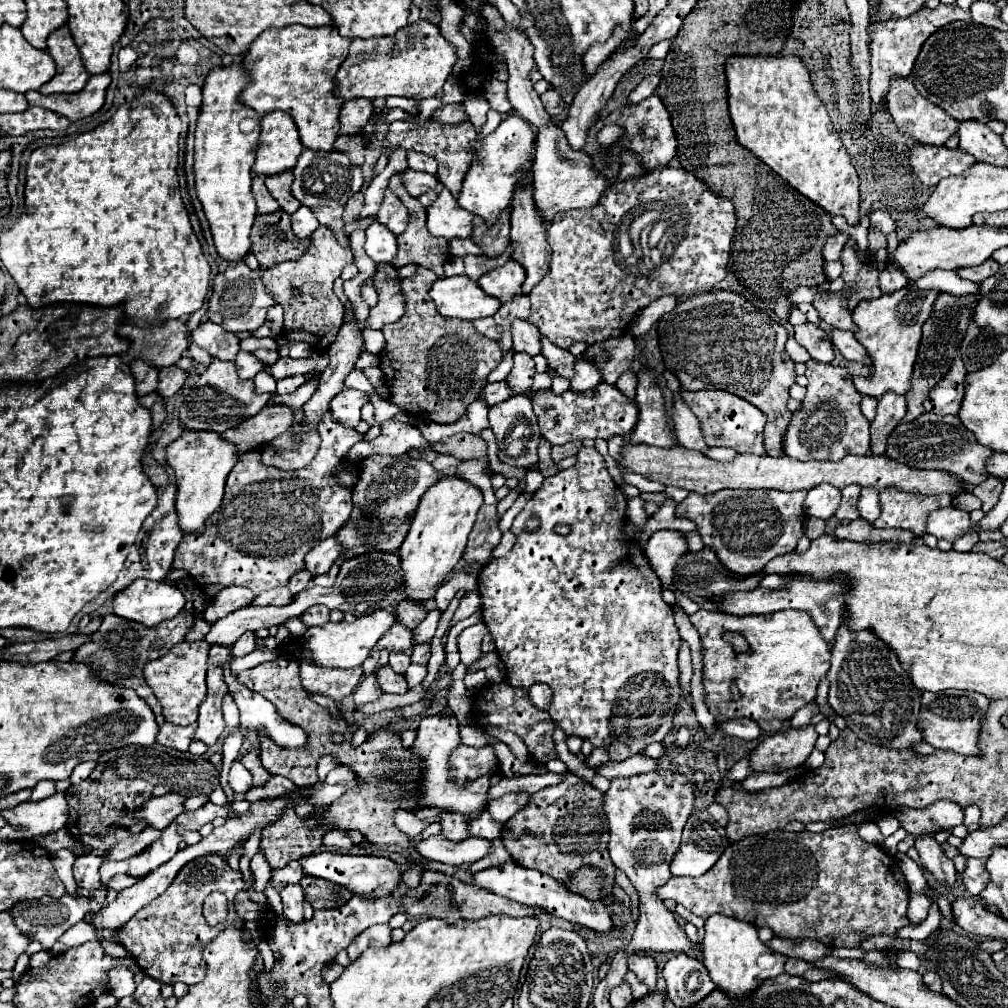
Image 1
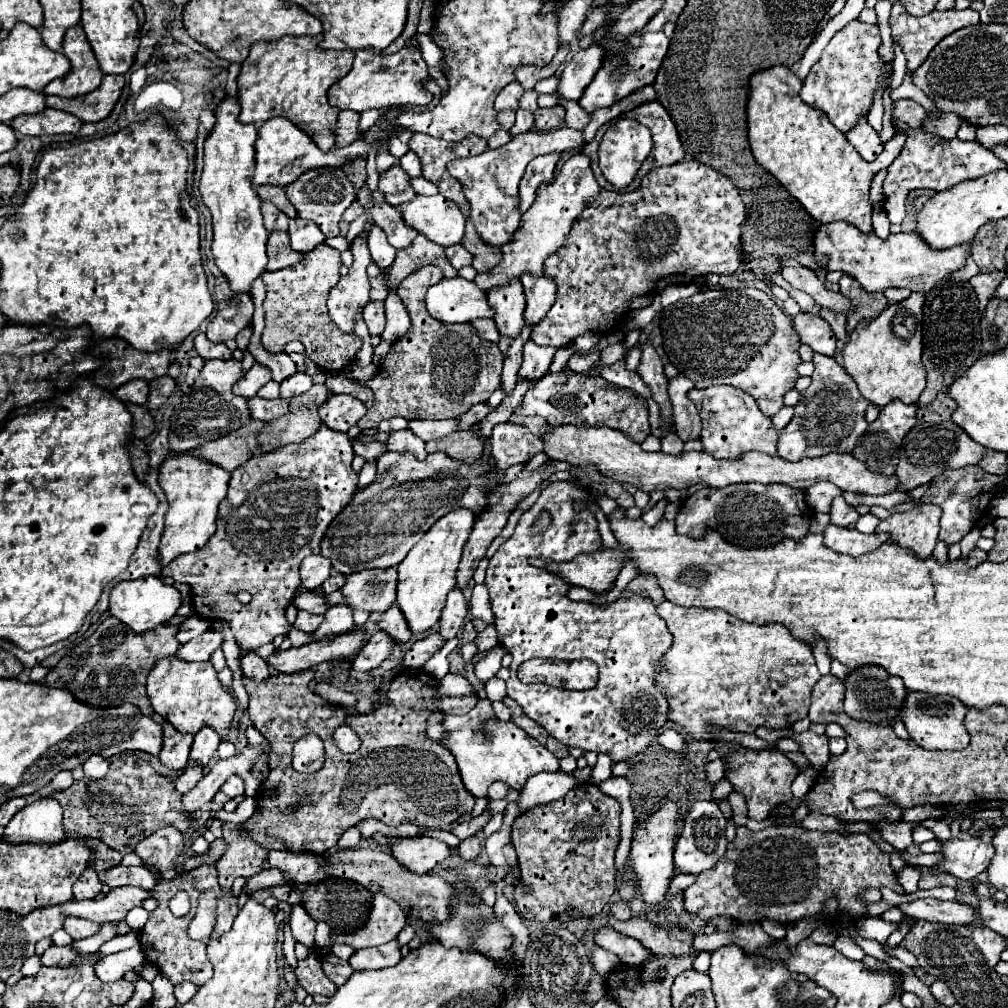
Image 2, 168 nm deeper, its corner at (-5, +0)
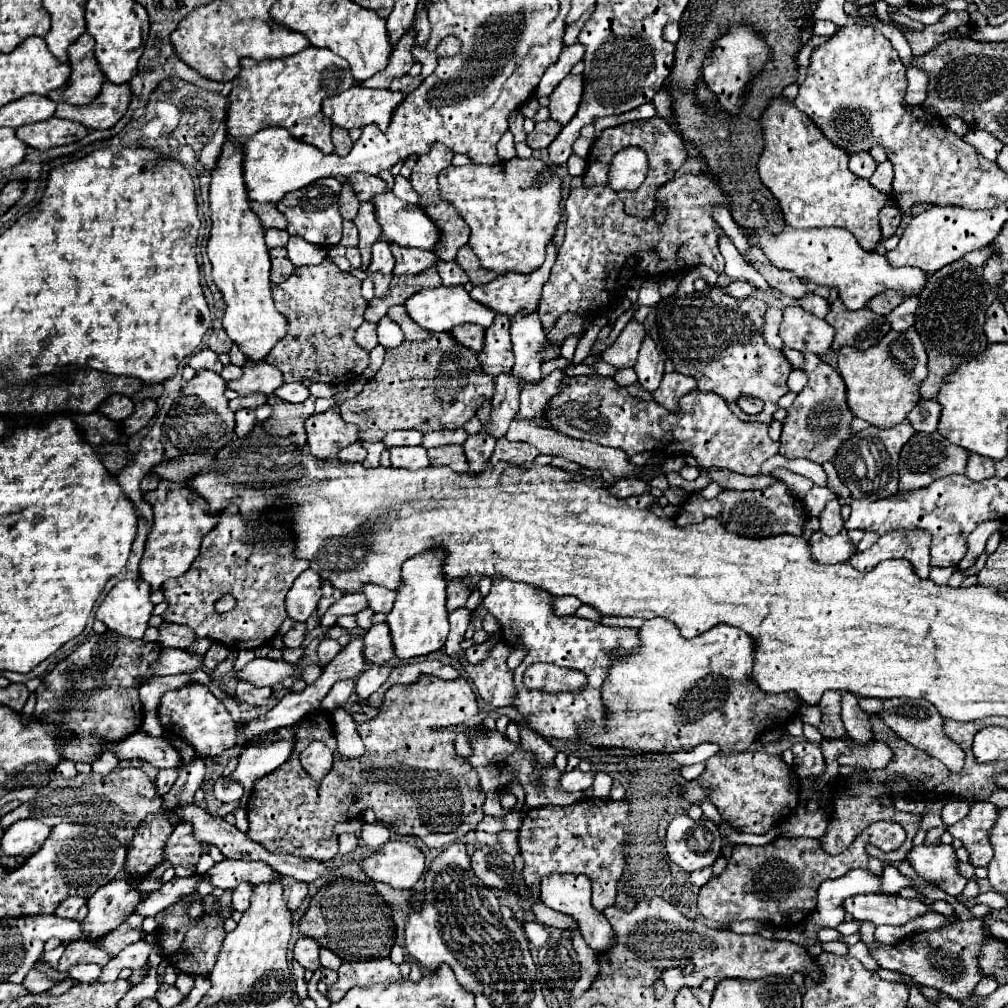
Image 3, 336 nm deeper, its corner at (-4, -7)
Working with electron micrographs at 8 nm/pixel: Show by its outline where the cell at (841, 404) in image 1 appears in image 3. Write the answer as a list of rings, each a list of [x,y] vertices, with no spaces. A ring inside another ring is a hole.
[[[805,354],[803,370],[809,374],[809,382],[787,410],[779,454],[783,458],[807,458],[811,462],[823,464],[833,460],[841,444],[851,436],[853,412],[847,406],[845,382],[833,366],[829,366],[815,354]]]

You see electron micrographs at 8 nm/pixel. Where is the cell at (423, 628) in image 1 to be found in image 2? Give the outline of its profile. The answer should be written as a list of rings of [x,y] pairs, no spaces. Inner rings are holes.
[[[432,633],[428,635],[426,639],[420,639],[412,645],[412,649],[408,649],[404,653],[404,659],[402,659],[402,665],[406,669],[420,669],[434,653],[438,653],[440,649],[444,647],[444,639],[438,635],[438,633]]]

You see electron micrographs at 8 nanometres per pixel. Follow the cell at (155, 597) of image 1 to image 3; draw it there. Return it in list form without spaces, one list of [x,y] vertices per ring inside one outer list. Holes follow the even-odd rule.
[[[145,580],[119,582],[109,590],[95,616],[117,634],[127,638],[143,638],[155,608],[149,596],[151,586]]]

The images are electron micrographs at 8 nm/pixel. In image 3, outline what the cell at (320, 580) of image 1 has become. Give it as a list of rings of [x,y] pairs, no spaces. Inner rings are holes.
[[[323,582],[323,596],[321,596],[319,606],[317,606],[319,616],[321,616],[321,614],[323,614],[323,612],[333,604],[333,602],[337,602],[341,596],[343,596],[343,592],[341,592],[341,590],[331,588],[331,584],[329,584],[329,582]]]

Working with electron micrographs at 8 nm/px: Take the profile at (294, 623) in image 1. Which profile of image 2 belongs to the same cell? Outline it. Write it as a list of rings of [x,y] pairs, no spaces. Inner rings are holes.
[[[322,425],[316,435],[312,435],[310,439],[306,439],[304,443],[300,445],[286,445],[282,449],[276,449],[272,453],[266,453],[262,457],[252,457],[250,461],[246,461],[244,465],[240,465],[238,469],[232,471],[232,479],[230,479],[230,485],[228,485],[228,495],[226,499],[220,503],[220,511],[218,511],[218,529],[216,533],[208,539],[208,543],[198,549],[196,553],[186,553],[186,555],[180,555],[178,559],[174,559],[168,567],[162,569],[162,575],[164,577],[172,577],[174,581],[180,581],[180,583],[186,583],[190,585],[192,589],[192,603],[194,603],[194,613],[198,617],[204,617],[208,621],[226,621],[236,637],[236,643],[240,649],[254,649],[254,647],[260,647],[264,643],[272,643],[276,635],[286,635],[290,631],[290,625],[286,621],[286,607],[290,605],[290,599],[294,595],[294,591],[300,587],[300,563],[304,561],[304,557],[308,555],[316,555],[320,553],[320,541],[328,529],[328,525],[332,523],[332,519],[350,503],[350,499],[354,497],[356,493],[356,483],[358,483],[358,475],[356,471],[352,469],[352,459],[354,459],[354,451],[352,451],[352,441],[346,433],[340,433],[340,431],[332,431],[328,429],[326,425]],[[236,591],[248,591],[252,595],[252,601],[248,605],[242,605],[236,601],[234,593]]]

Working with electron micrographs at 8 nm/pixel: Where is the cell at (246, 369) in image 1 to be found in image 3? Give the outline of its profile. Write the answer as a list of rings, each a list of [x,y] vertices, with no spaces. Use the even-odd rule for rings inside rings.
[[[249,394],[249,396],[237,396],[235,400],[229,400],[229,408],[231,410],[241,410],[241,408],[251,408],[255,410],[257,406],[265,404],[267,402],[267,396],[265,394]]]

